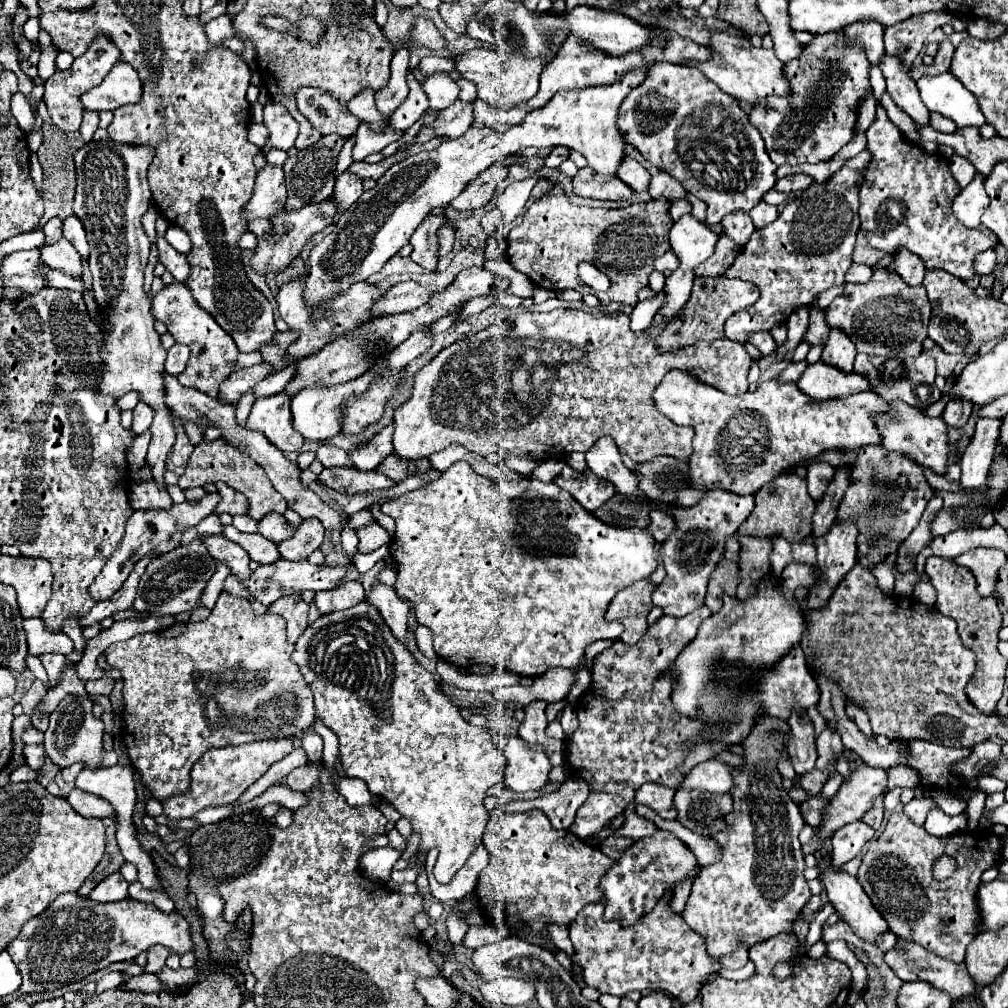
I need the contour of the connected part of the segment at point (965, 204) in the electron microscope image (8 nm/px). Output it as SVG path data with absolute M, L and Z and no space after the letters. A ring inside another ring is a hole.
M977 172L971 184L963 188L961 194L953 200L955 216L969 228L977 228L981 224L981 216L989 206L989 198L985 194L983 182L985 182L985 176Z

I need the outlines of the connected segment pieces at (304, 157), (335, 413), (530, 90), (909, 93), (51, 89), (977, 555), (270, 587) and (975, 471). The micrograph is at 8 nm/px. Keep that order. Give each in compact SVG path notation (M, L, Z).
M329 134L323 136L319 142L311 144L305 150L299 150L295 156L289 156L283 164L285 170L285 180L287 180L287 190L289 190L289 198L287 198L287 206L289 210L311 204L311 202L321 202L325 198L329 198L333 194L335 188L335 164L337 164L337 156L341 152L345 144L343 136L337 134Z
M367 372L355 380L349 380L345 384L337 384L337 386L331 386L331 388L325 388L325 386L311 386L311 388L305 388L301 390L293 400L291 400L291 412L293 412L293 428L297 432L301 432L303 438L307 440L315 440L315 442L321 442L321 440L327 440L327 438L333 438L341 432L341 424L339 424L339 416L341 416L341 404L347 402L349 398L353 398L355 394L361 394L365 392L365 388L369 388L369 384L375 380L375 372Z
M477 48L477 50L469 50L469 52L463 52L455 58L455 70L461 74L461 78L473 82L477 86L477 98L489 102L491 106L499 108L499 110L509 110L525 100L529 100L537 88L539 88L539 74L543 70L543 60L545 56L539 56L539 58L523 58L523 56L505 56L501 58L501 54L493 48Z
M883 56L879 64L883 76L887 78L887 92L891 94L893 102L907 112L915 124L929 126L929 110L919 98L917 84L909 78L909 70L901 68L899 58L895 56Z
M97 34L95 40L89 44L87 52L79 58L75 58L73 66L65 72L55 72L47 82L45 82L45 94L43 94L43 102L49 108L49 114L53 118L53 122L61 128L61 130L79 130L81 124L81 112L83 112L83 104L81 104L81 96L89 90L95 88L97 84L101 84L101 80L107 76L107 72L113 68L113 64L121 58L119 48L105 36L105 34Z
M973 548L955 558L957 564L969 568L977 580L977 590L981 596L993 596L997 572L1005 562L1005 552L997 548Z
M279 558L277 562L269 564L269 566L259 566L251 578L249 578L249 592L253 594L255 600L259 600L261 604L269 606L273 604L273 600L279 600L281 596L289 596L289 594L301 594L303 590L313 590L313 592L319 592L319 590L333 590L341 584L341 580L345 578L345 574L353 568L353 564L347 564L347 566L329 566L329 564L321 564L321 566L315 566L307 560L299 560L299 562L291 562L291 560L285 560L285 558Z
M983 418L977 422L975 436L965 448L961 458L961 484L969 492L973 488L981 488L985 484L985 476L989 472L989 464L993 462L995 444L997 444L997 430L1001 420Z

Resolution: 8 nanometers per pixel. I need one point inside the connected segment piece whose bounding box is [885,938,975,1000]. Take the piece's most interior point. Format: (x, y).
(909, 961)

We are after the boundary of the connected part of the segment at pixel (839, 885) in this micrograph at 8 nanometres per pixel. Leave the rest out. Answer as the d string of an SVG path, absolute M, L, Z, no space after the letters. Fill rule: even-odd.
M827 864L823 884L835 912L845 924L851 926L851 930L859 938L877 944L877 938L889 932L885 918L873 908L871 900L867 898L855 876L849 876L841 868L833 870L833 866Z

